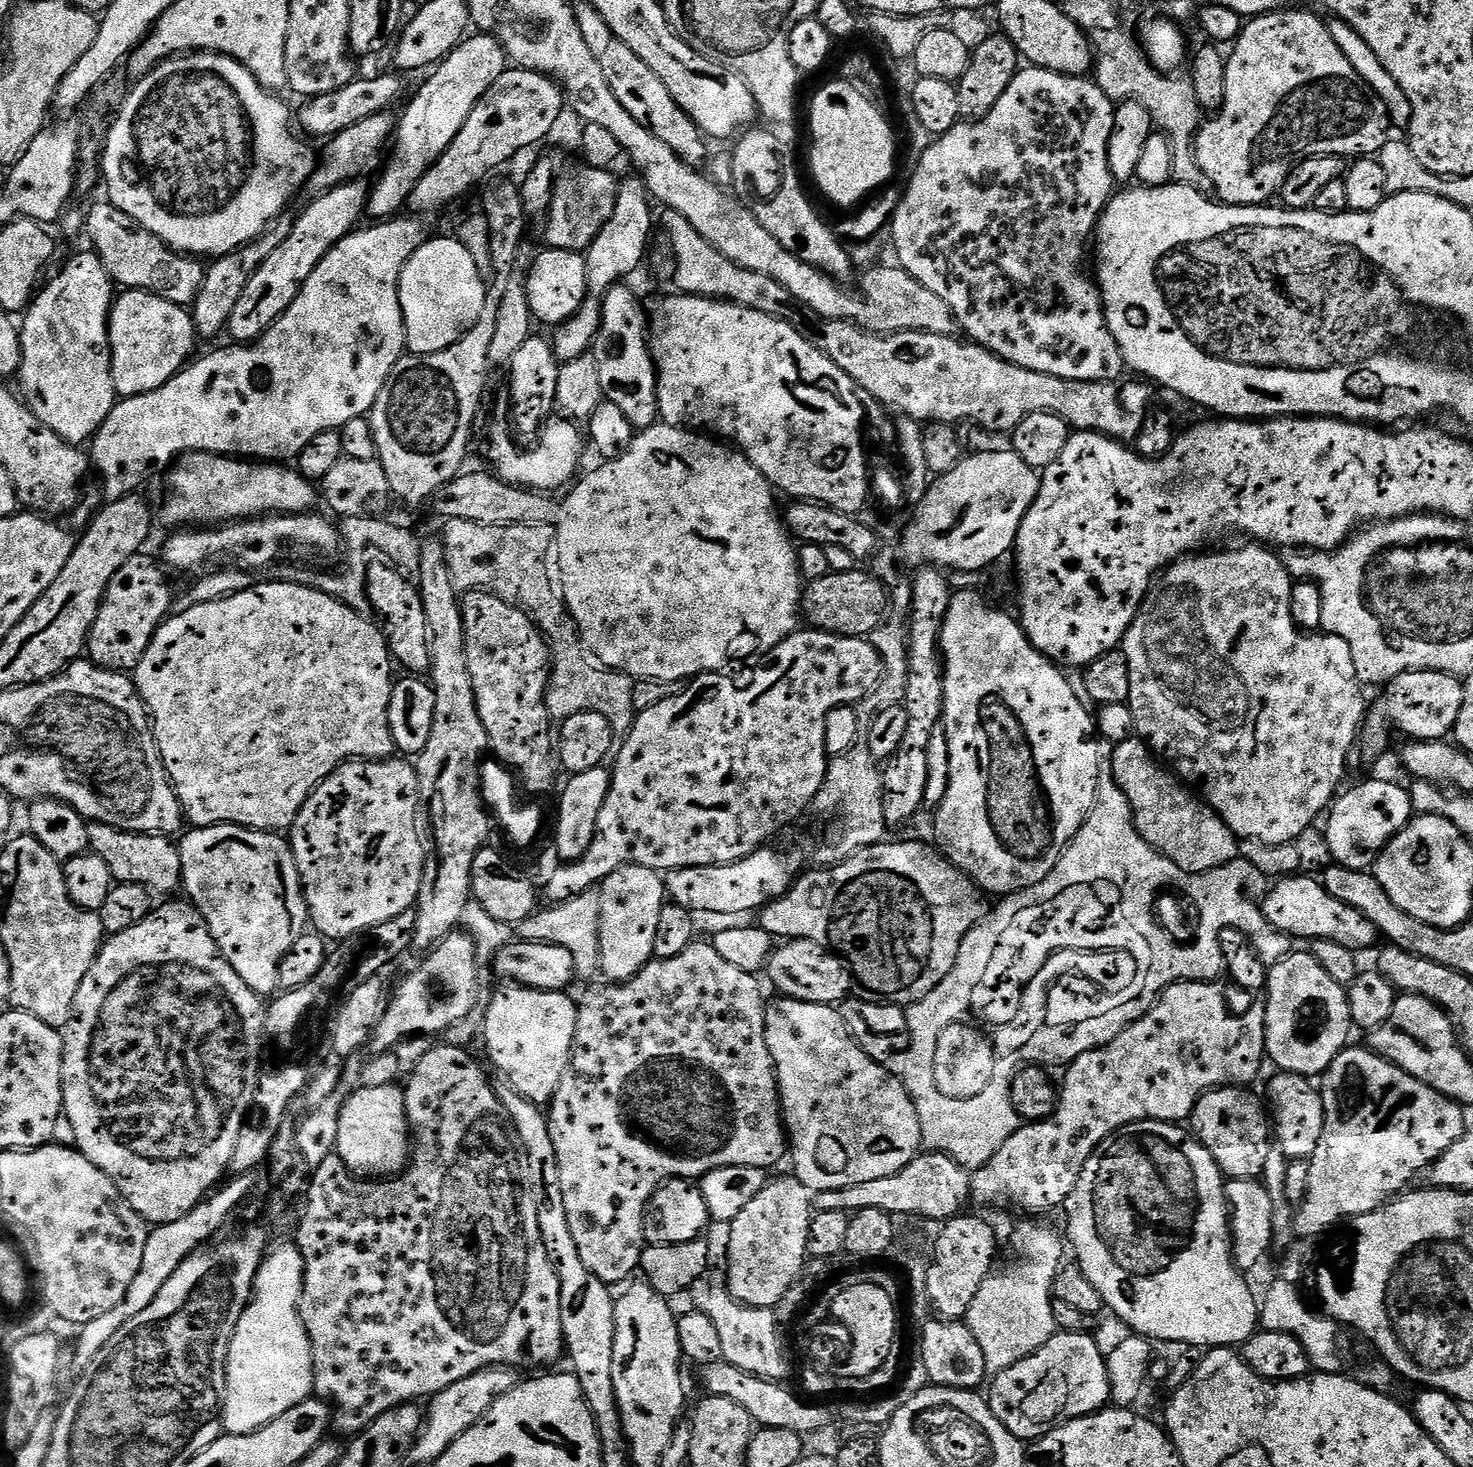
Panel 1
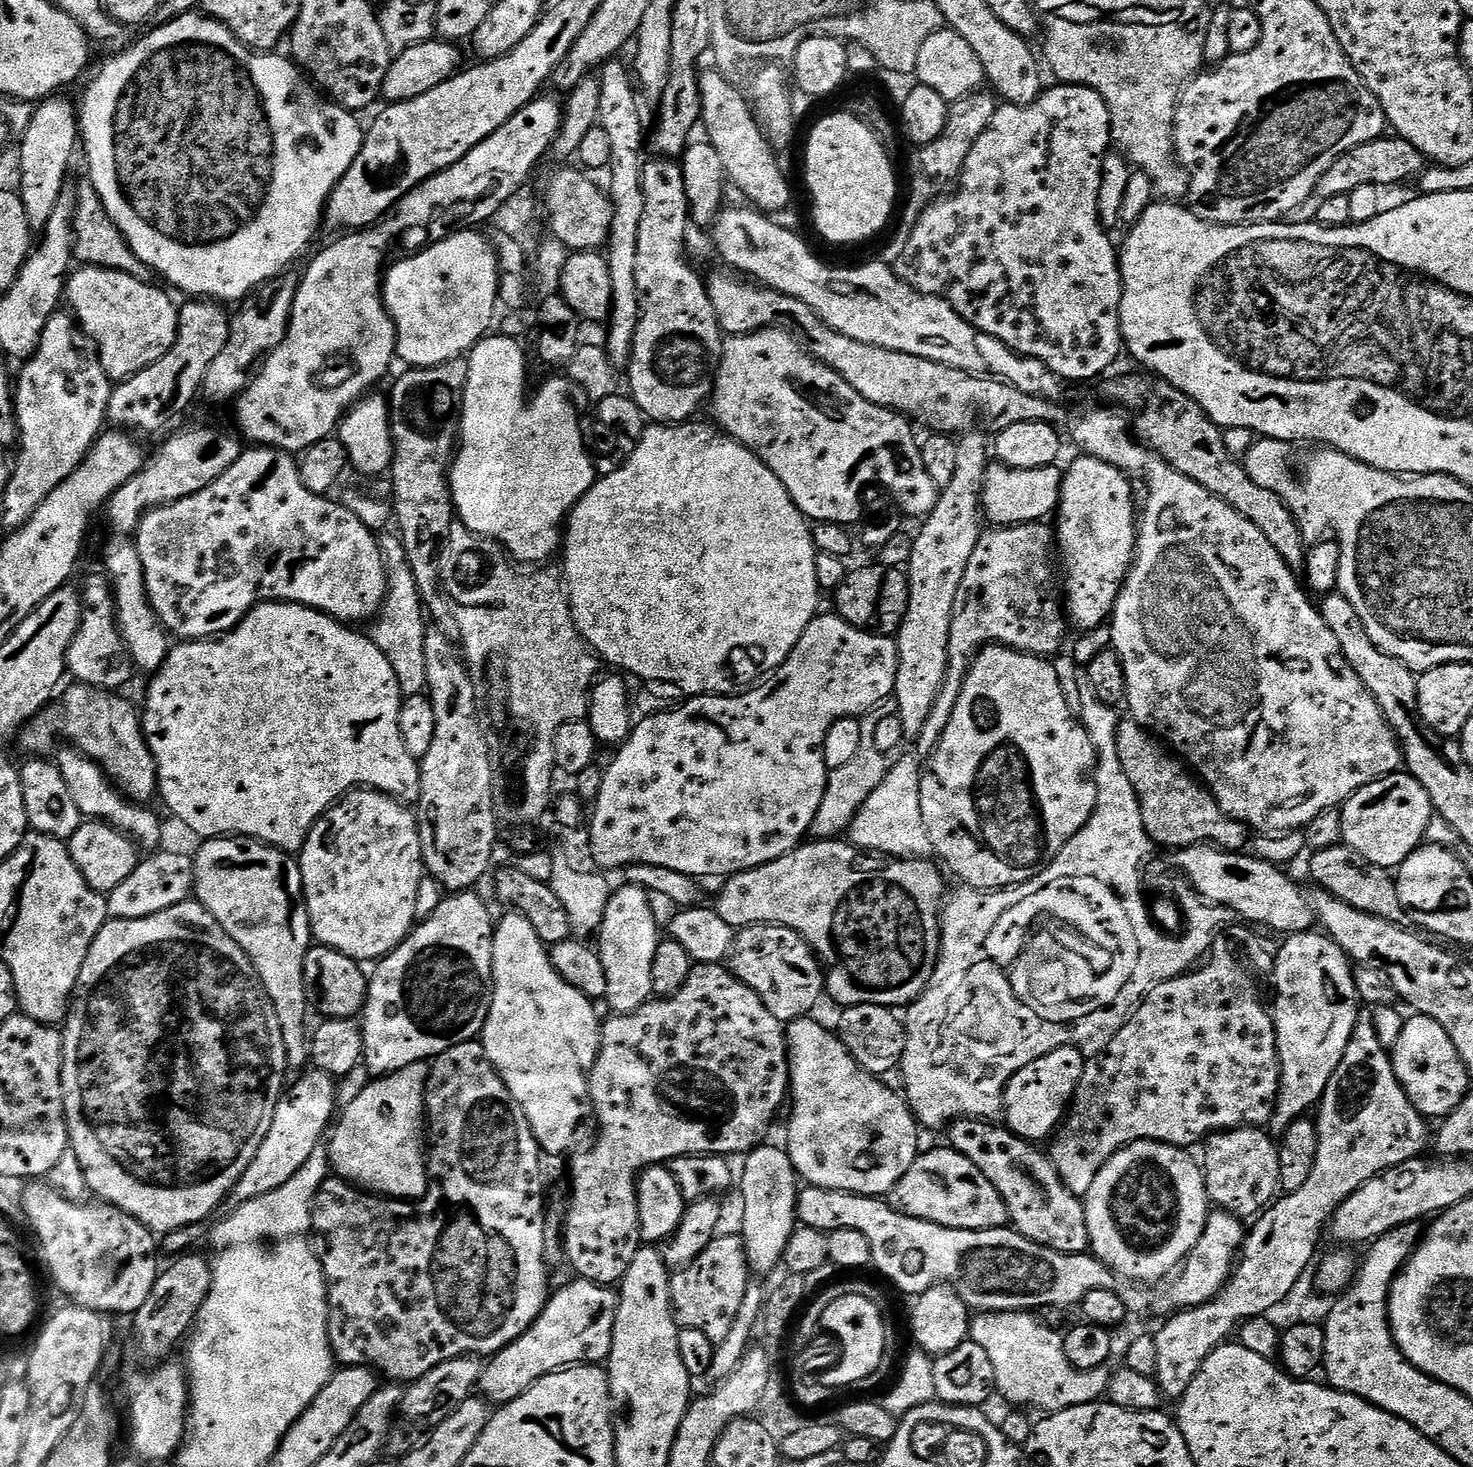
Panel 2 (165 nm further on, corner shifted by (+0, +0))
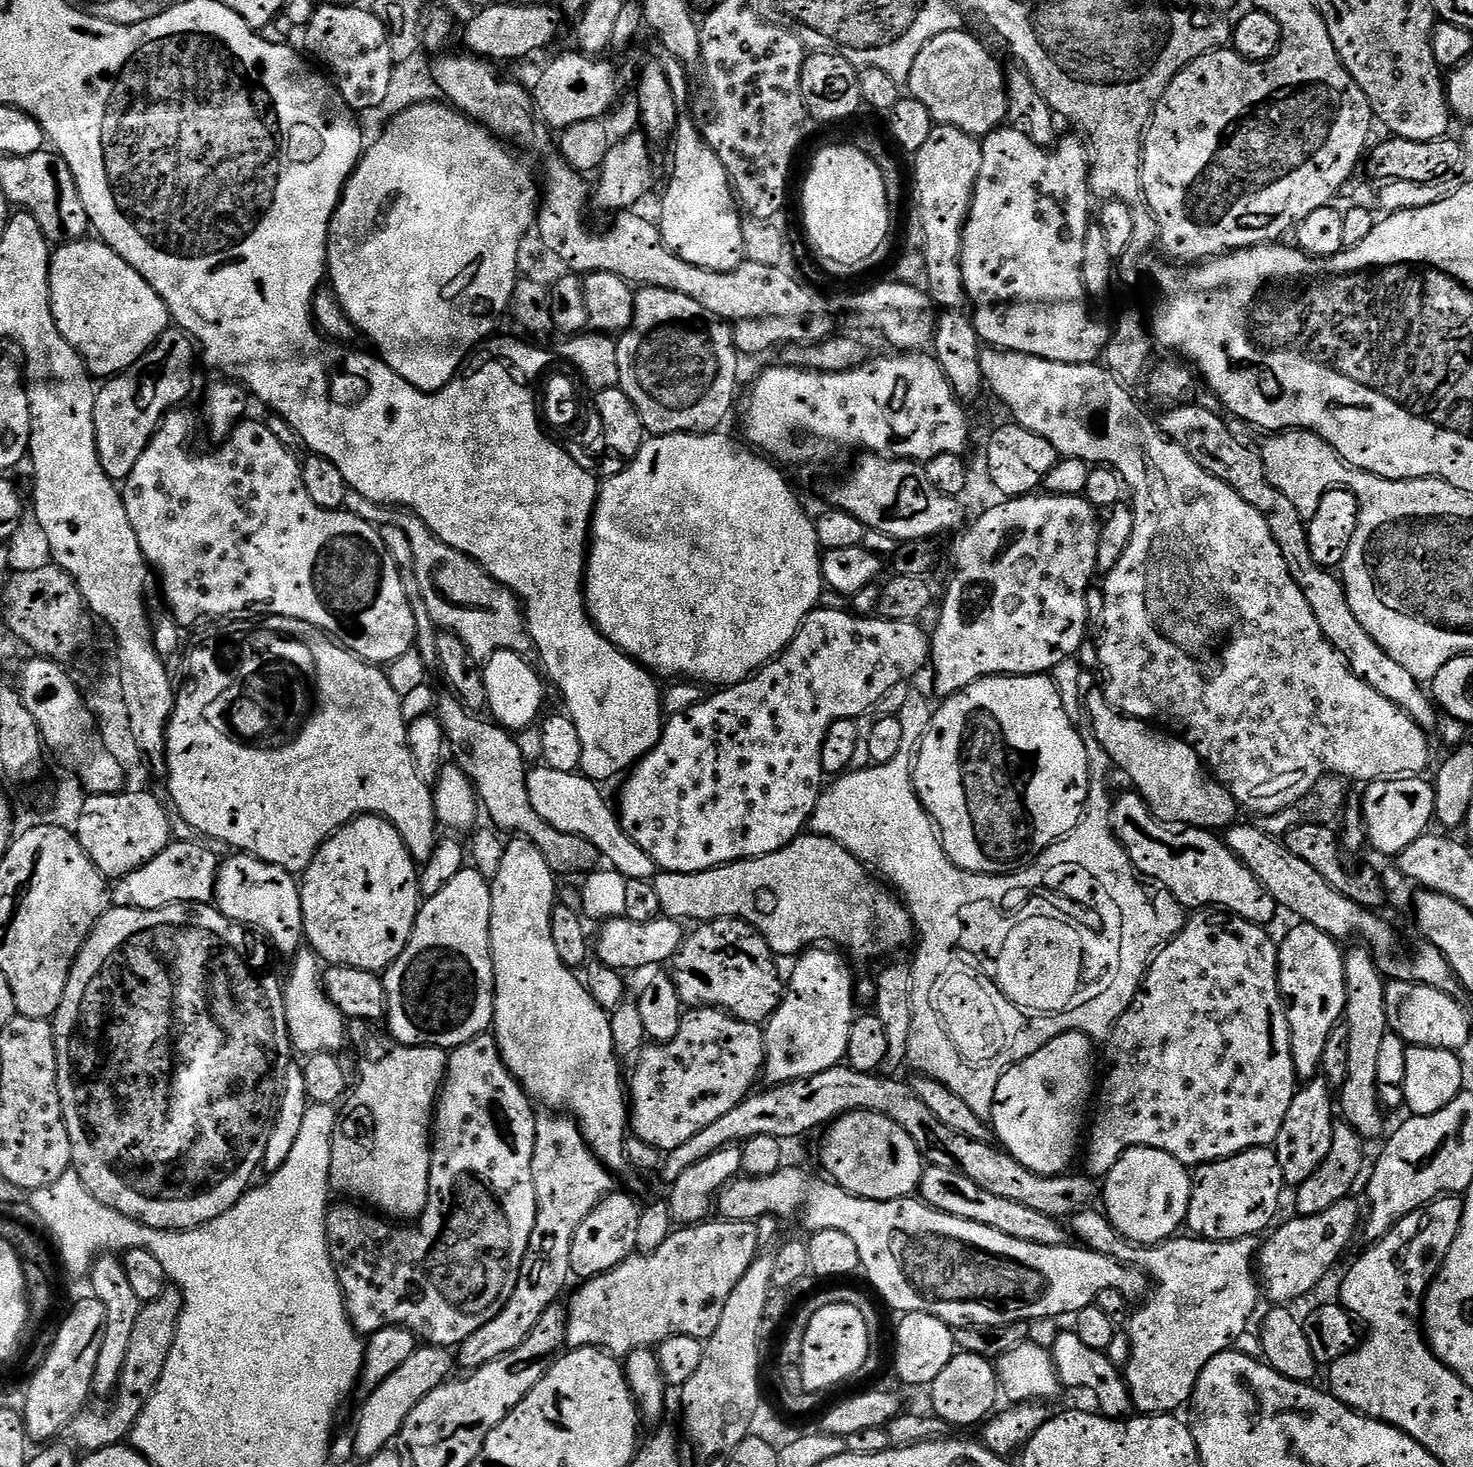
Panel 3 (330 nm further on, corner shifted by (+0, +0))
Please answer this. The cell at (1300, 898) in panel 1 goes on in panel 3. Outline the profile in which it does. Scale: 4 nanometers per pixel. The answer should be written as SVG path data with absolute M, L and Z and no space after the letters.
M1127 791L1115 797L1112 828L1141 877L1157 880L1188 910L1211 906L1246 918L1251 924L1271 925L1278 913L1276 899L1258 878L1254 878L1254 874L1250 874L1248 867L1234 855L1227 843L1216 837L1219 835L1215 831L1164 824L1148 809L1137 792Z

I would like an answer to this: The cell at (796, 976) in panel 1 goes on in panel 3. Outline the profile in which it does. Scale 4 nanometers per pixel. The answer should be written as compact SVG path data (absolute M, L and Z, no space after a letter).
M709 920L701 923L692 933L683 937L683 944L670 961L670 975L676 984L680 1001L693 1008L723 1008L739 1020L763 1025L774 1014L786 991L785 981L780 980L776 969L778 958L770 950L766 938L745 920Z

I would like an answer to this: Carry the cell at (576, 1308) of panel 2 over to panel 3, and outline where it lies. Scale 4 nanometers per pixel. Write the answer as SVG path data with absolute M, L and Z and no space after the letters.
M712 1218L702 1224L680 1226L668 1235L666 1242L662 1242L662 1246L658 1246L658 1250L627 1256L622 1263L614 1266L614 1270L596 1276L592 1280L583 1281L579 1285L581 1288L573 1294L572 1301L567 1301L566 1304L568 1309L567 1347L569 1349L601 1348L603 1352L609 1352L610 1355L617 1358L627 1358L630 1353L637 1352L639 1348L652 1350L662 1342L666 1342L666 1338L674 1338L675 1336L689 1336L702 1341L709 1340L722 1318L722 1310L726 1310L726 1302L730 1302L730 1293L734 1291L734 1286L738 1286L742 1274L746 1274L746 1270L750 1270L750 1266L755 1262L758 1253L761 1251L760 1232L756 1228L759 1227L751 1220L726 1220L723 1218Z

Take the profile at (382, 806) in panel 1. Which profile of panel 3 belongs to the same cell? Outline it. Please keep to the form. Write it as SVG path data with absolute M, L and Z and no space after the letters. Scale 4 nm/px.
M358 816L346 826L342 826L316 852L312 864L302 873L300 885L300 901L302 902L302 918L304 919L304 939L307 947L315 952L325 965L342 968L357 968L367 972L383 973L406 950L406 942L410 942L410 934L416 925L416 916L420 912L422 897L420 895L420 874L417 861L412 859L410 850L404 844L399 830L382 816Z

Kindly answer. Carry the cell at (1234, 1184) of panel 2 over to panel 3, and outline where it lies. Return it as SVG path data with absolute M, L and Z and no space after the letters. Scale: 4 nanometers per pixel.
M1271 1147L1251 1148L1225 1160L1199 1165L1191 1178L1192 1197L1186 1228L1201 1240L1237 1240L1267 1233L1280 1208L1280 1195L1286 1192L1282 1166L1278 1166Z

